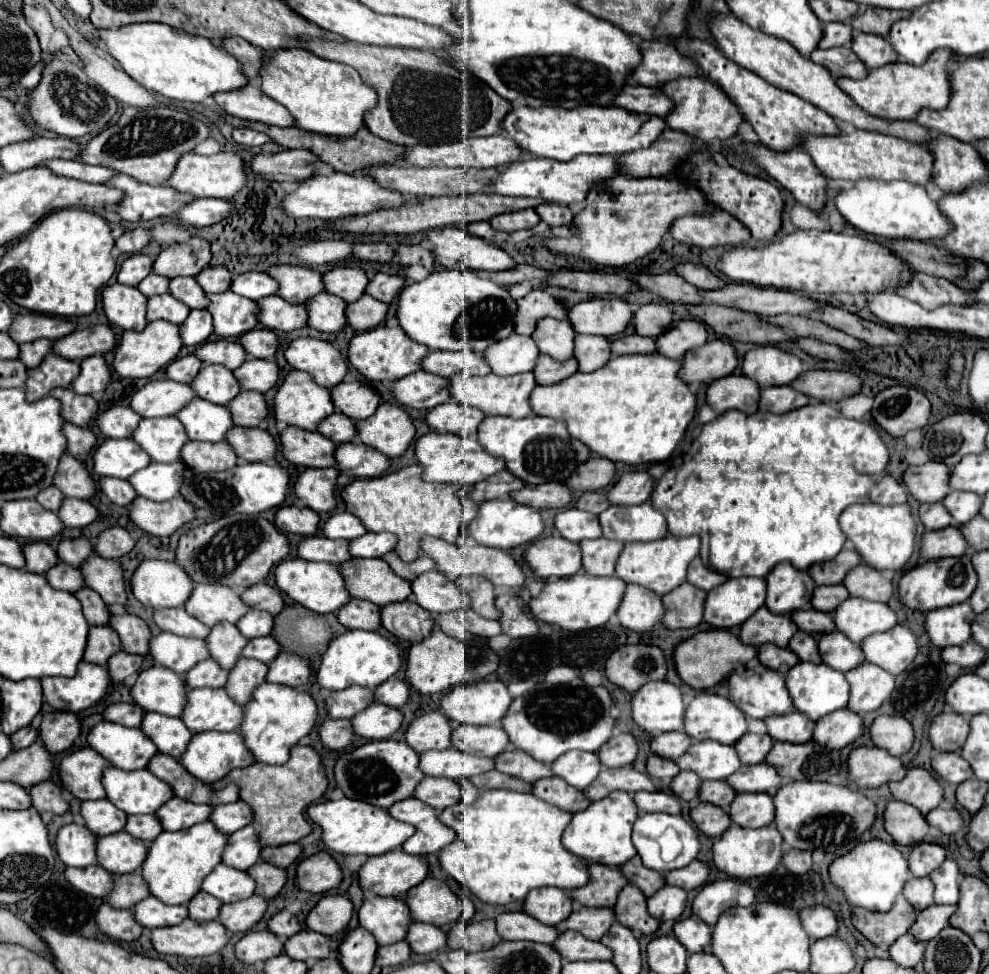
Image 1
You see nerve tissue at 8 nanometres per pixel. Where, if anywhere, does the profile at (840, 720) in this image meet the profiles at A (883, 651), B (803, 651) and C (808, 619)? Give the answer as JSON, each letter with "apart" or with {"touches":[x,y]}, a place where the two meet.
{"A":"apart","B":"apart","C":"apart"}

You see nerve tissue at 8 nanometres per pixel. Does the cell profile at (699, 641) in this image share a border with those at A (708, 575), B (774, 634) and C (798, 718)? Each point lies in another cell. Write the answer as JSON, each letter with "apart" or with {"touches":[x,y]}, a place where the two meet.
{"A":"apart","B":{"touches":[745,642]},"C":"apart"}

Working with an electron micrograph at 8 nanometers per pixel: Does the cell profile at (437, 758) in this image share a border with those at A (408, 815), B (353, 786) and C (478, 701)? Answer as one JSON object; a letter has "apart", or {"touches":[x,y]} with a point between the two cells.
{"A":"apart","B":{"touches":[420,768]},"C":"apart"}

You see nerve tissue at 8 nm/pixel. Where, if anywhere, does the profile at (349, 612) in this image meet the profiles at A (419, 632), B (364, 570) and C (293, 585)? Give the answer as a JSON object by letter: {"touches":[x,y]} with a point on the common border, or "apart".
{"A":{"touches":[379,616]},"B":{"touches":[367,600]},"C":{"touches":[342,605]}}

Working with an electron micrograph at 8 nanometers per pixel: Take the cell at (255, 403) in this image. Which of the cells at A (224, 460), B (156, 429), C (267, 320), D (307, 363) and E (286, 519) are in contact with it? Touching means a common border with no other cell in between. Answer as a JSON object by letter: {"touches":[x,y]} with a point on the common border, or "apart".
{"A":"apart","B":"apart","C":"apart","D":"apart","E":"apart"}

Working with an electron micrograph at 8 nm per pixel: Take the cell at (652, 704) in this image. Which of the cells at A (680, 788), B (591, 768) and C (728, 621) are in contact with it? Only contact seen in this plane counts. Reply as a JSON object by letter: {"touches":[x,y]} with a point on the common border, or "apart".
{"A":"apart","B":"apart","C":"apart"}

